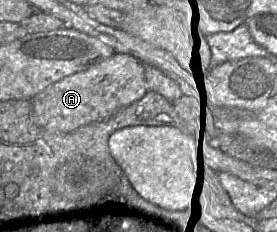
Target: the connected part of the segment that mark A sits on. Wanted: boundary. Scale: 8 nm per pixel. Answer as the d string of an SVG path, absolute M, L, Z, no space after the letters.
M115 53L82 71L60 79L31 98L36 123L53 132L67 133L107 119L146 93L144 66L133 55Z

